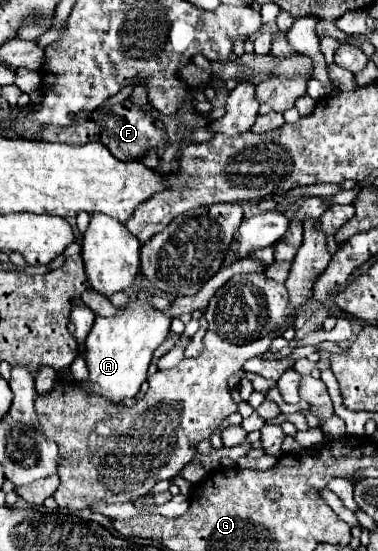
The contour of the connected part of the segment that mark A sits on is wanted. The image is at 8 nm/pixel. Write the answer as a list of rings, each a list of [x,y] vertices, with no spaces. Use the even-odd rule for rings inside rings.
[[[140,291],[132,295],[130,303],[114,317],[96,317],[96,323],[86,339],[86,365],[88,379],[78,387],[96,397],[104,397],[110,403],[122,403],[126,397],[134,397],[140,385],[146,381],[146,371],[154,349],[170,333],[170,317],[162,315],[148,303],[148,293]]]

